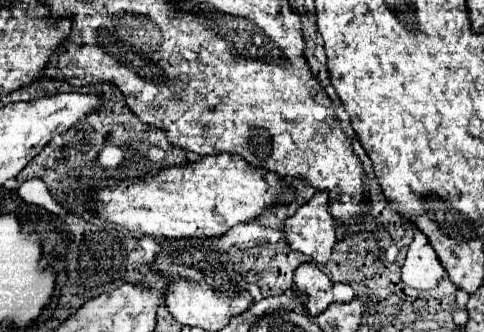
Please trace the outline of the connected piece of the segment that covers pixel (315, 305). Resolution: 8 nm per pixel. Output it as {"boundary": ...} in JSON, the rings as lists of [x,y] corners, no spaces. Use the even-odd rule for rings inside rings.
{"boundary":[[[305,262],[295,270],[295,278],[293,278],[295,286],[303,292],[309,294],[309,298],[313,298],[313,302],[309,302],[307,312],[311,316],[321,314],[321,310],[325,310],[331,302],[333,302],[333,294],[331,294],[331,280],[327,274],[323,274],[319,270],[319,266],[315,266],[313,262]]]}

